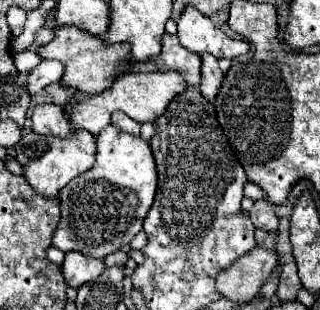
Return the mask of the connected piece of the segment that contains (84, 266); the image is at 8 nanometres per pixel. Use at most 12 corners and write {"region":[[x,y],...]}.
{"region":[[79,251],[61,265],[69,287],[81,287],[107,269],[103,259]]}

